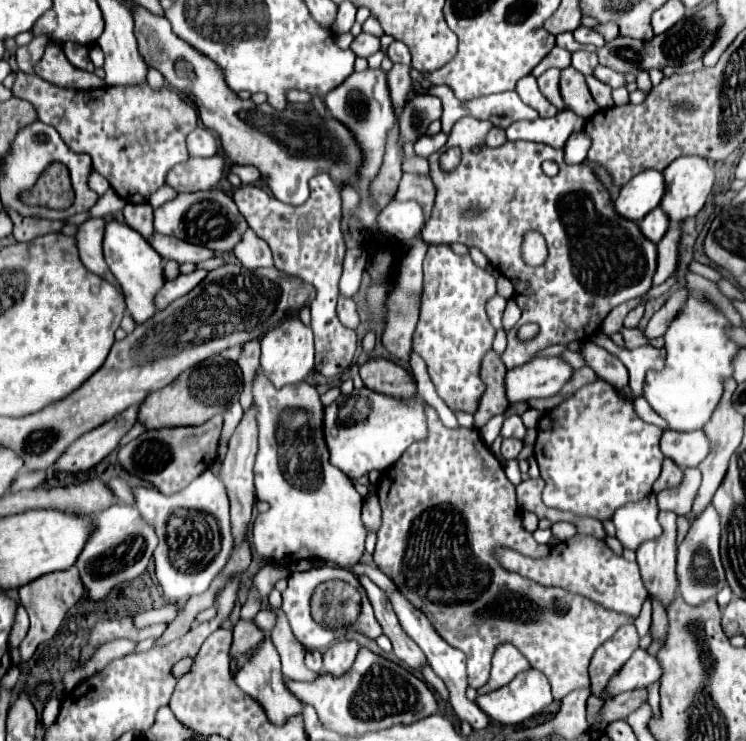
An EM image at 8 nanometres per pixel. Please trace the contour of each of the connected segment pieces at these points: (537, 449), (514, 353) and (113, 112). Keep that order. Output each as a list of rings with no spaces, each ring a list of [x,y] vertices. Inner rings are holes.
[[[596,379],[588,385],[584,385],[580,391],[576,391],[570,399],[564,399],[564,403],[560,403],[558,407],[554,407],[552,411],[546,411],[540,421],[538,421],[538,439],[534,443],[534,457],[538,461],[538,467],[540,467],[540,477],[544,479],[546,487],[542,491],[542,501],[546,507],[552,507],[552,509],[558,509],[558,511],[568,511],[568,513],[574,513],[576,517],[594,517],[598,521],[606,521],[606,519],[612,519],[614,511],[628,505],[628,503],[638,503],[642,501],[644,497],[648,497],[652,493],[652,483],[658,479],[660,475],[660,469],[662,469],[662,461],[664,461],[664,455],[660,451],[660,437],[662,437],[662,429],[652,425],[652,423],[646,423],[642,421],[636,411],[634,411],[634,401],[626,395],[622,395],[616,387],[612,387],[610,383],[606,383],[604,379]]]
[[[464,117],[452,127],[452,135],[448,137],[444,149],[462,149],[462,161],[452,173],[440,171],[440,153],[428,157],[430,177],[436,185],[436,205],[432,209],[432,219],[422,229],[422,239],[426,243],[464,243],[468,247],[476,247],[486,255],[488,263],[496,271],[500,271],[504,277],[512,281],[512,299],[522,311],[520,321],[508,333],[508,347],[502,355],[504,365],[512,369],[520,363],[528,363],[534,357],[534,353],[550,345],[570,345],[570,341],[590,339],[600,331],[598,327],[616,305],[642,297],[652,287],[652,275],[656,271],[656,245],[648,243],[648,239],[640,235],[636,223],[620,219],[616,215],[608,191],[594,177],[588,165],[566,165],[562,151],[544,147],[542,143],[506,141],[502,147],[486,147],[484,139],[492,127],[490,121],[472,117]],[[474,147],[480,147],[480,151],[472,153]],[[546,159],[558,163],[560,171],[556,177],[548,177],[542,173],[540,165]],[[530,229],[540,231],[548,243],[548,259],[540,267],[528,267],[520,257],[522,235]],[[524,323],[536,323],[540,327],[538,335],[530,341],[518,339],[518,329]]]
[[[24,71],[14,73],[14,95],[26,99],[34,105],[38,121],[56,127],[64,143],[78,153],[86,153],[92,157],[92,169],[96,169],[102,177],[108,179],[110,187],[126,201],[126,203],[146,203],[148,197],[164,185],[166,173],[178,165],[188,161],[186,151],[186,135],[196,129],[198,115],[194,105],[182,97],[178,91],[164,87],[162,91],[152,91],[148,83],[140,87],[100,87],[100,89],[74,89],[74,87],[58,87],[40,79],[38,75],[30,75]]]

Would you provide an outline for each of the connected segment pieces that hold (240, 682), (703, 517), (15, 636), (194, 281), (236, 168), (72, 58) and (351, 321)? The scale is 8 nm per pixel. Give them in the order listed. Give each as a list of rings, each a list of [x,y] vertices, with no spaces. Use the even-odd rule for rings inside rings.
[[[266,637],[262,643],[260,643],[260,649],[256,651],[256,655],[236,673],[236,685],[246,693],[246,695],[250,695],[252,699],[256,699],[260,705],[262,705],[262,709],[264,709],[264,713],[266,713],[266,717],[268,717],[268,721],[272,723],[272,725],[284,725],[290,717],[294,717],[294,715],[302,715],[302,711],[304,711],[304,701],[300,701],[288,687],[286,687],[286,683],[284,683],[284,679],[282,679],[282,671],[280,671],[280,657],[278,657],[278,651],[276,651],[276,647],[272,645],[272,641],[270,641],[270,637]]]
[[[708,505],[700,513],[700,517],[694,519],[686,539],[678,545],[678,567],[676,567],[678,591],[682,599],[692,607],[698,607],[714,599],[718,591],[726,585],[724,569],[720,563],[720,555],[718,555],[718,541],[720,541],[720,517],[716,515],[716,509]]]
[[[18,607],[18,613],[16,613],[16,623],[12,627],[12,633],[10,633],[10,647],[18,647],[22,643],[22,639],[26,637],[28,633],[28,615],[24,611],[24,607]]]
[[[196,269],[196,271],[188,273],[188,275],[178,275],[176,279],[166,281],[166,285],[160,289],[160,293],[158,293],[158,297],[156,297],[158,309],[164,309],[164,307],[168,307],[174,299],[184,297],[186,293],[190,293],[190,291],[206,277],[206,273],[208,273],[206,269]]]
[[[230,165],[230,167],[228,167],[228,173],[238,175],[238,177],[240,177],[240,181],[242,181],[244,185],[248,185],[248,183],[256,183],[256,181],[260,179],[260,175],[256,173],[256,167],[240,167],[240,165]]]
[[[68,41],[68,43],[64,43],[64,53],[66,53],[68,61],[70,61],[74,67],[78,67],[78,69],[82,69],[82,71],[94,71],[94,65],[92,65],[92,61],[90,61],[90,57],[88,57],[88,47]]]
[[[340,295],[340,307],[338,307],[338,317],[342,321],[342,325],[350,327],[350,329],[356,329],[360,319],[358,319],[358,313],[356,313],[356,305],[350,297],[344,297]]]

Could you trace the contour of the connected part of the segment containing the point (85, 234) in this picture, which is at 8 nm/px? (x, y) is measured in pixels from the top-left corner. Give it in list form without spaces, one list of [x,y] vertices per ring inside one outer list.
[[[92,217],[92,219],[88,219],[86,223],[80,225],[80,229],[76,233],[80,259],[82,259],[84,267],[88,267],[92,273],[100,275],[108,283],[112,283],[118,291],[122,291],[122,287],[118,285],[114,275],[110,273],[110,269],[108,269],[108,265],[104,261],[104,255],[102,255],[104,227],[106,227],[106,221],[104,219],[96,219],[96,217]]]

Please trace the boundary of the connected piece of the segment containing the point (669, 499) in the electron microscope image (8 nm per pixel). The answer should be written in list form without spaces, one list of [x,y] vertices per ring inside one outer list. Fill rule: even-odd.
[[[698,467],[686,469],[684,481],[680,483],[678,489],[668,489],[668,491],[656,493],[656,497],[658,497],[656,507],[658,507],[658,511],[672,509],[678,515],[686,515],[694,505],[698,489],[700,489],[700,469]]]

